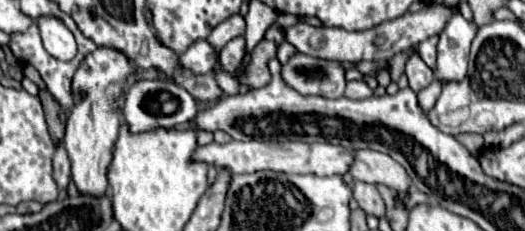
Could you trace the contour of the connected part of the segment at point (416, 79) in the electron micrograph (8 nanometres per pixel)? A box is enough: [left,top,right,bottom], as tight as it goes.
[405,53,433,91]

